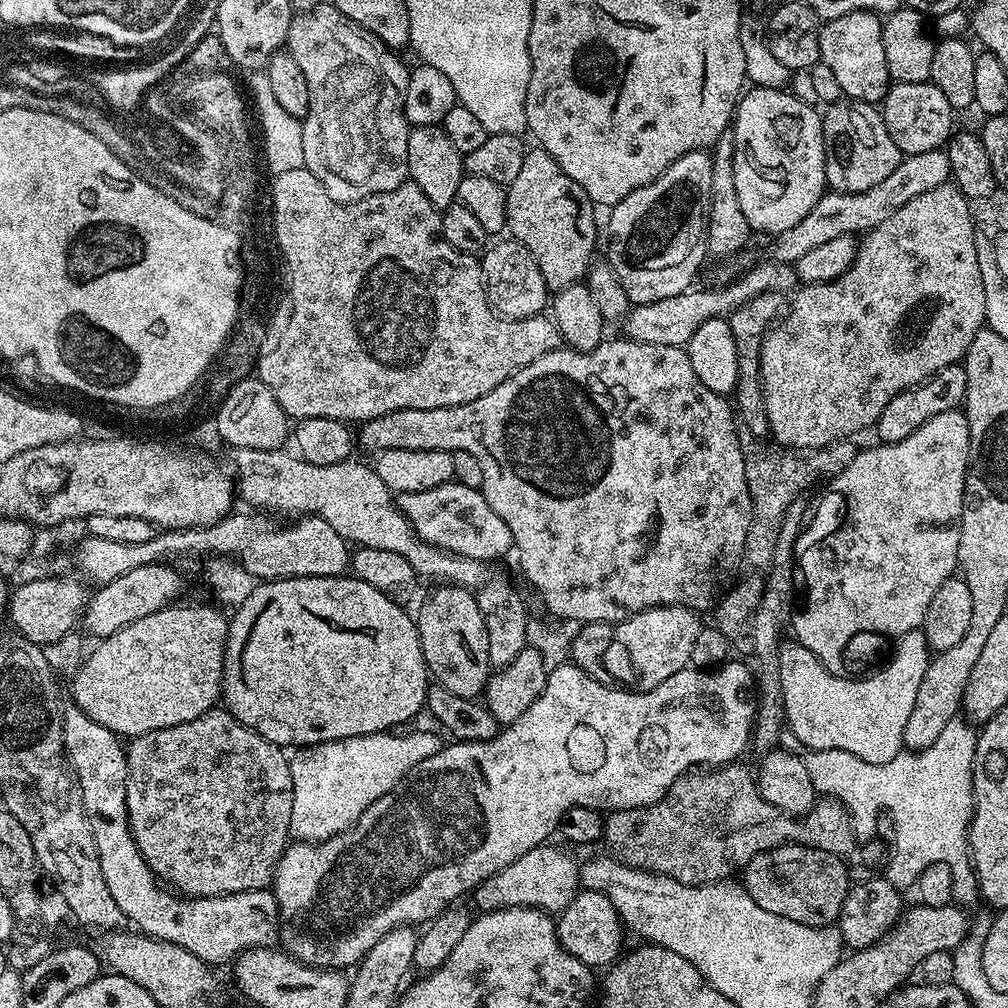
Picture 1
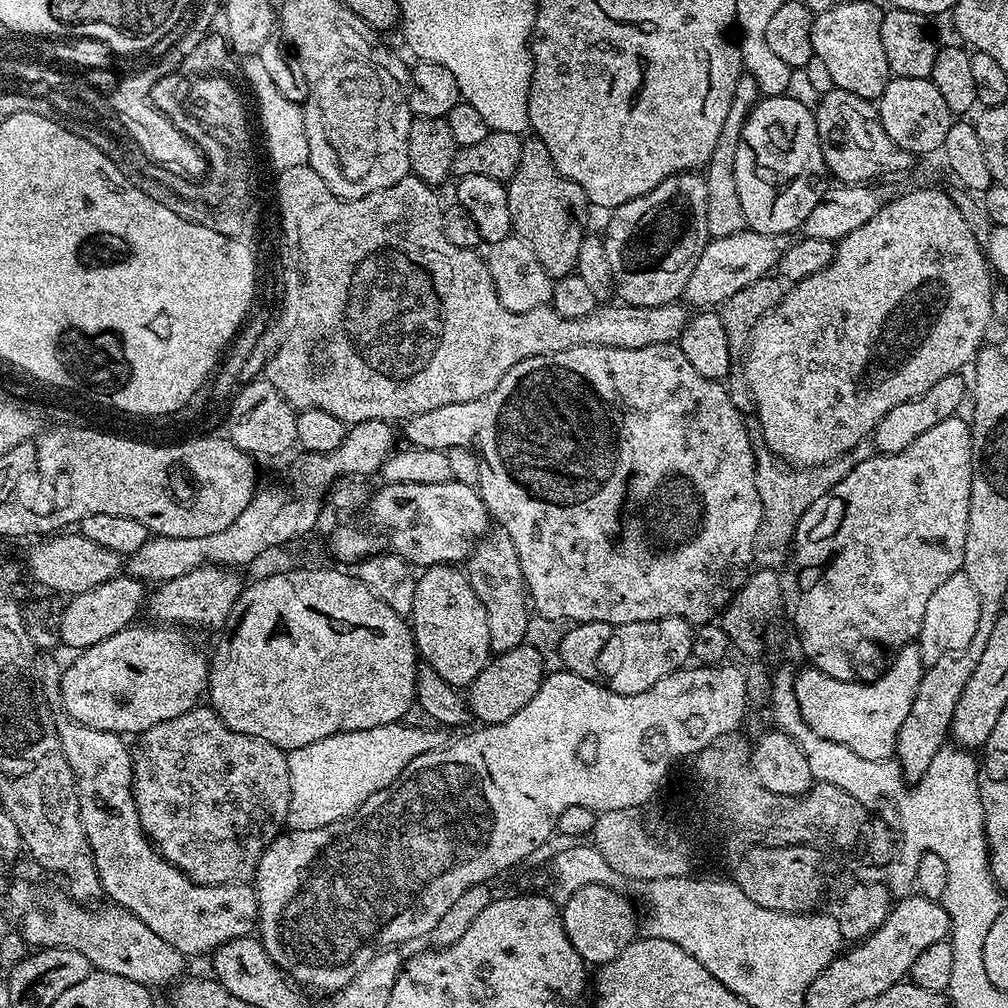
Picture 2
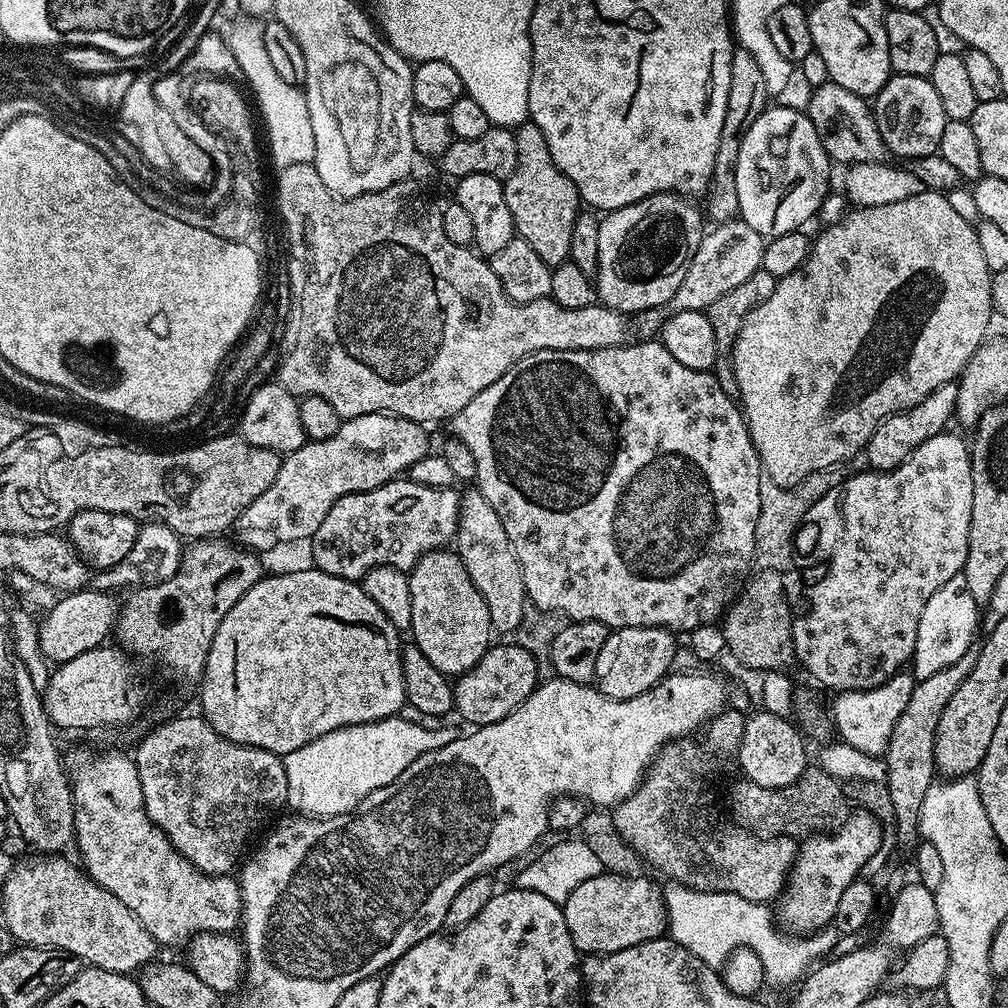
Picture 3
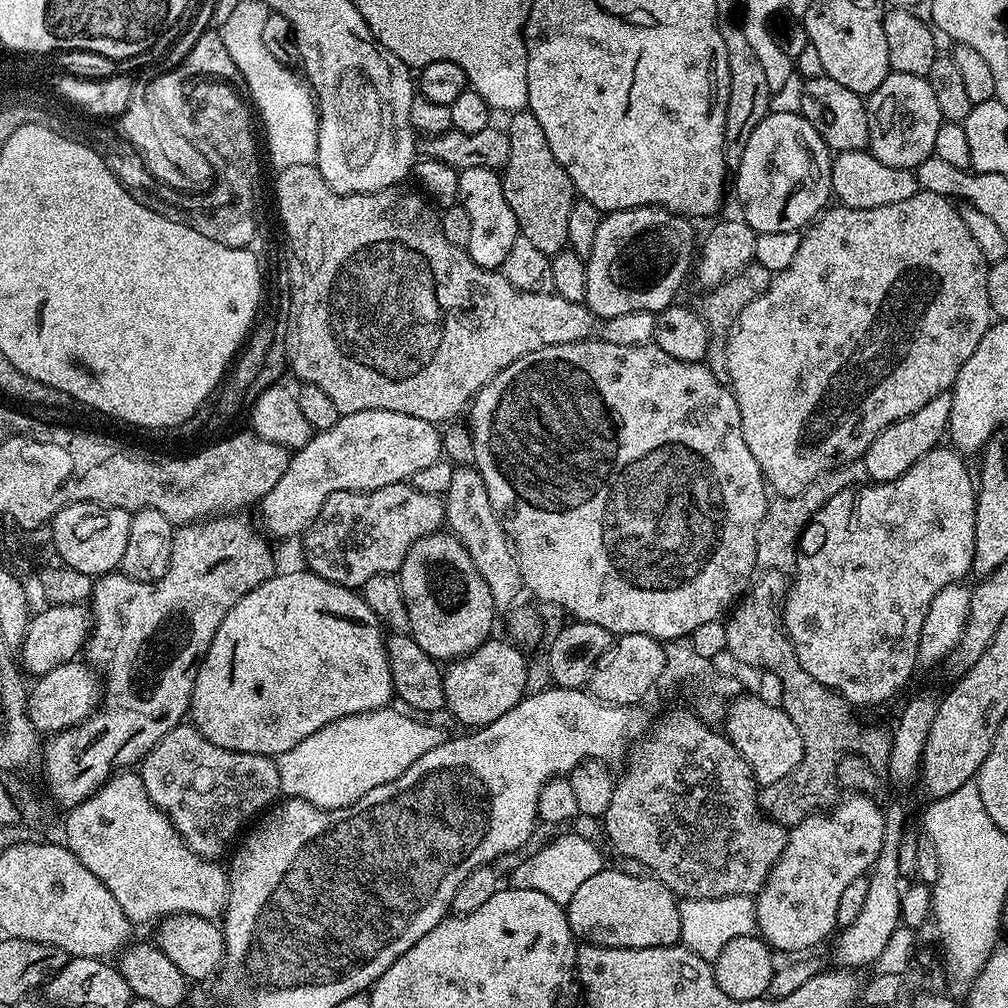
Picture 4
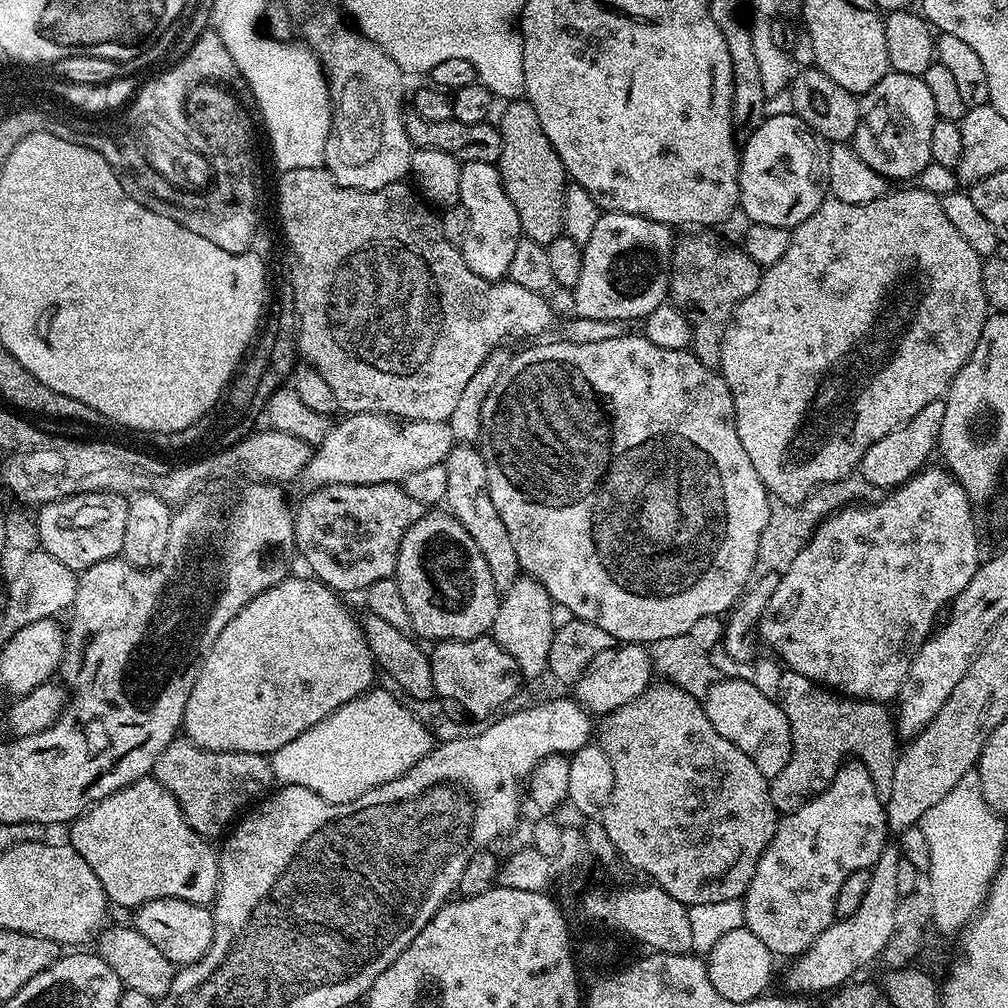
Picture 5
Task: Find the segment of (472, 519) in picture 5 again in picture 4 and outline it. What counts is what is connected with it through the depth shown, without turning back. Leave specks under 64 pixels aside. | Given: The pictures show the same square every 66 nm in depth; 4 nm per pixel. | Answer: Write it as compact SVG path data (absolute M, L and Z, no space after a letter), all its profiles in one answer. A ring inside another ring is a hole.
M474 466L453 467L450 486L442 499L444 519L451 535L458 537L462 546L466 546L474 566L478 566L478 574L482 574L482 582L486 582L490 590L490 598L494 598L497 613L507 613L519 601L516 599L522 593L520 563L516 560L512 541L500 525L500 517L490 502L490 494L486 494L482 474Z

